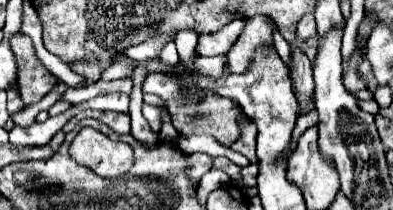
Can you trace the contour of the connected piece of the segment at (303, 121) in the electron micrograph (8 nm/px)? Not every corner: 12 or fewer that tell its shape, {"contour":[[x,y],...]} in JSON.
{"contour":[[302,114],[296,122],[294,128],[294,140],[292,146],[296,140],[300,138],[302,130],[310,128],[318,118],[318,114]]}

